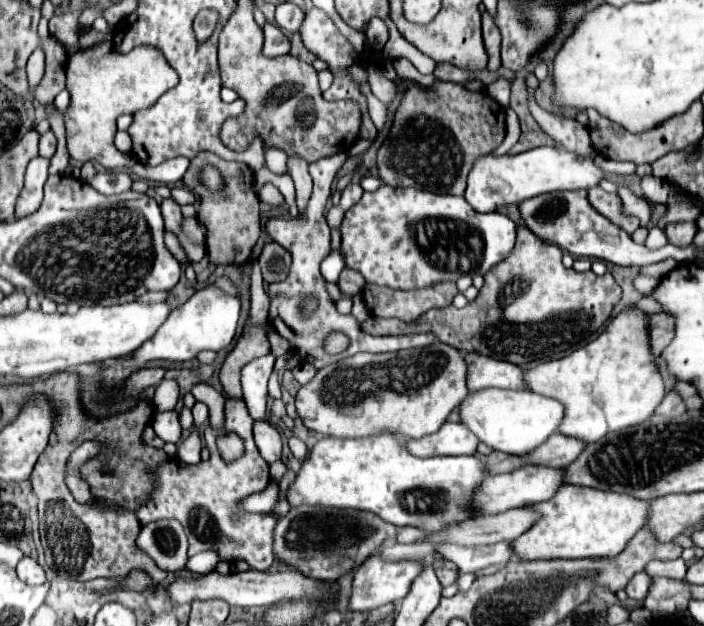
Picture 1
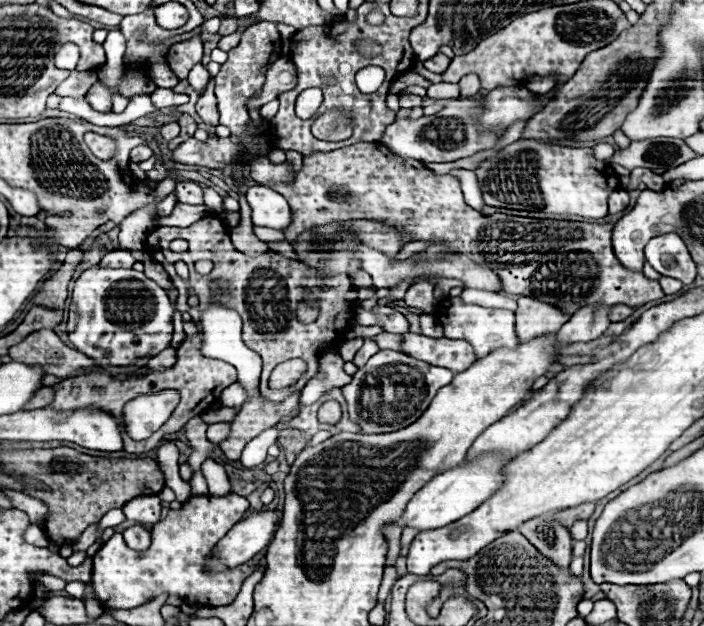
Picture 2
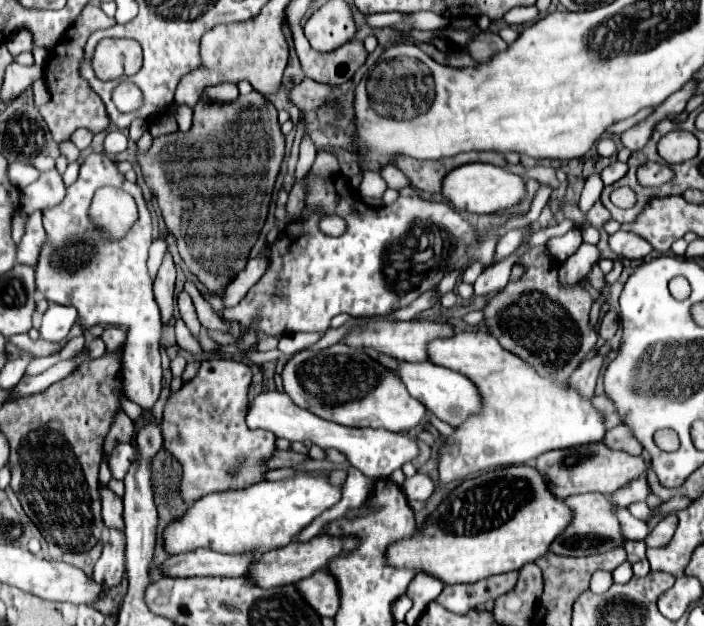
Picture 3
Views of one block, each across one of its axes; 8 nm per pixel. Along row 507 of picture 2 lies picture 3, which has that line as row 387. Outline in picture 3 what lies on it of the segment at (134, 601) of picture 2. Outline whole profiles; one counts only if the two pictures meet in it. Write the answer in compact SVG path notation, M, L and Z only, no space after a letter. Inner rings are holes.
M204 360L198 374L168 398L162 426L164 446L182 464L184 474L178 488L186 504L194 504L210 492L246 488L262 480L262 474L268 470L264 460L274 452L276 436L268 430L250 430L244 424L250 380L252 370L242 362ZM242 448L254 448L254 464L242 462Z

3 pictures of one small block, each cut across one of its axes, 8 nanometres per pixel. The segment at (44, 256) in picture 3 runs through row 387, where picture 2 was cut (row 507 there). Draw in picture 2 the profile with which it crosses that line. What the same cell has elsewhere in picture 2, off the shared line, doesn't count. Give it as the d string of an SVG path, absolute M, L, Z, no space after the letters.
M138 496L138 500L130 500L124 504L124 514L128 520L146 526L160 522L160 498L158 496Z

